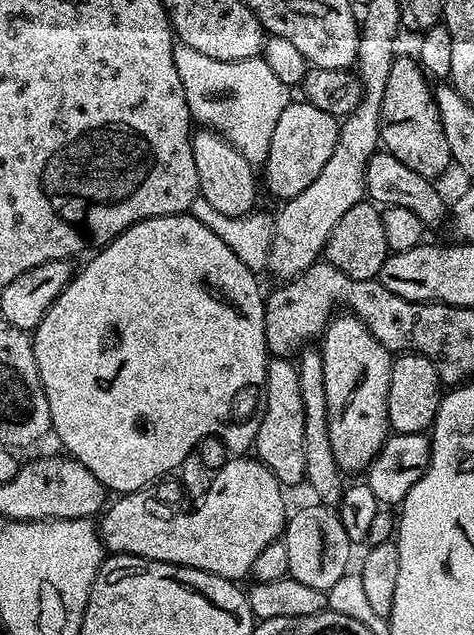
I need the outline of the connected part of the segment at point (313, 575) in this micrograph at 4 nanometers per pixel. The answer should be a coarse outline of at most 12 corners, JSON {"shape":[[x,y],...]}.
{"shape":[[331,506],[289,514],[288,574],[327,591],[351,568]]}

